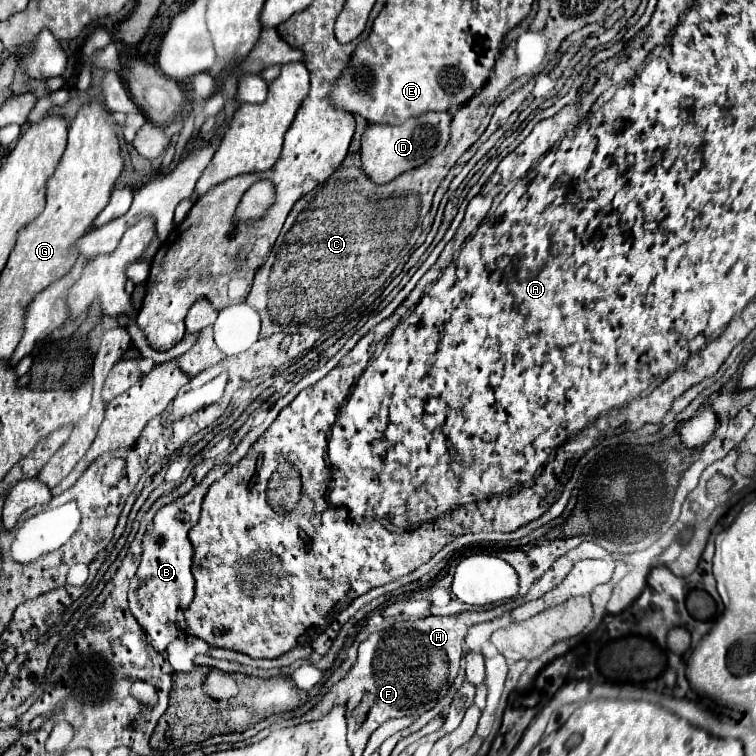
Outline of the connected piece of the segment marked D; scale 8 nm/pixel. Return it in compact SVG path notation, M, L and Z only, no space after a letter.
M424 113L420 117L406 119L402 125L368 125L362 133L362 169L374 183L388 183L398 175L424 165L434 155L442 153L450 139L450 113Z

